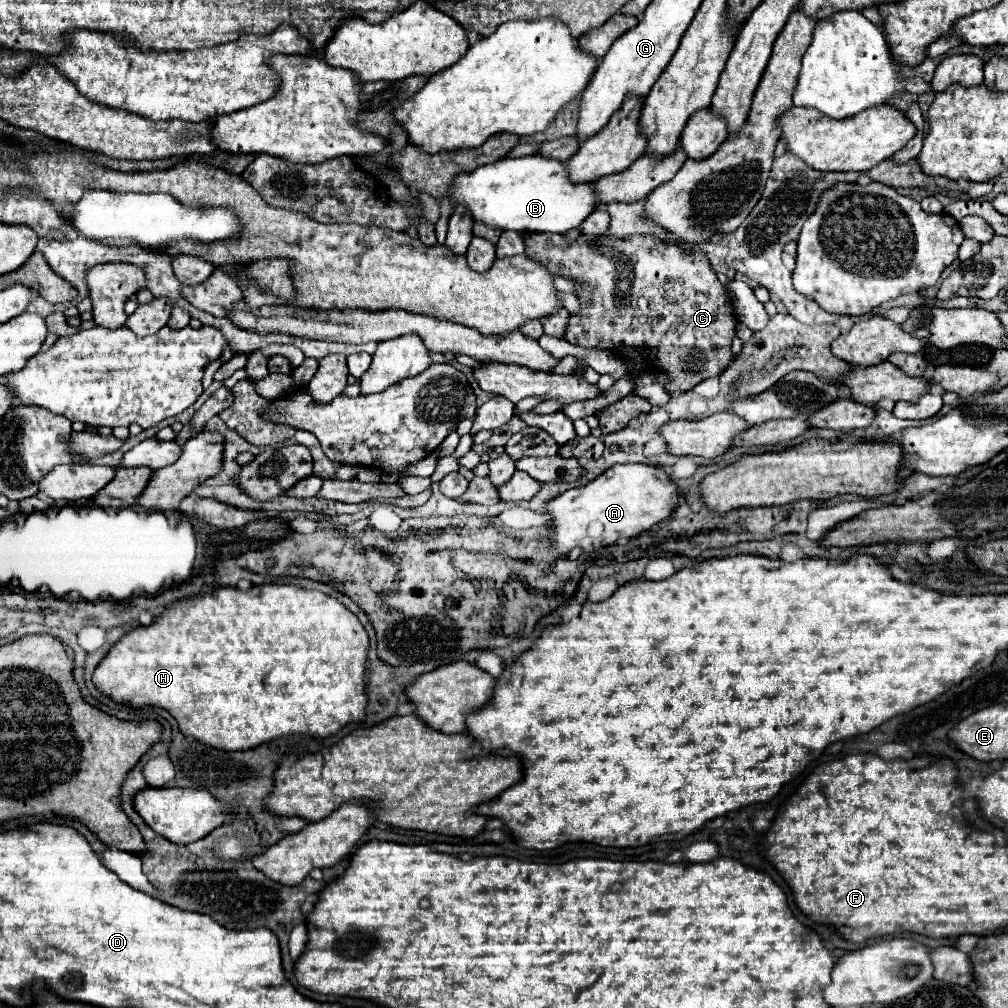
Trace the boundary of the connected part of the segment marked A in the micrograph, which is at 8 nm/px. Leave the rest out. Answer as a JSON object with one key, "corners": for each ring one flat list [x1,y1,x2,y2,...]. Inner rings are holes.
{"corners":[[615,464,587,486,567,490,545,504,545,514,551,516,551,542,547,546,557,558,561,558,573,548,581,548,581,552,589,554,615,544,619,538,633,538,641,530,649,530,667,520,677,498,677,486,661,468,649,464]]}

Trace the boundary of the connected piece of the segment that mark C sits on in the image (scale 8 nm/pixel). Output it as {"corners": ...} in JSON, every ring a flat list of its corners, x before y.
{"corners":[[527,232,523,234,525,238,525,254,531,256,533,260,545,264,553,274,557,272,559,276,567,276,567,278,577,278,585,284,583,288,583,294,579,294,577,298,581,300,581,312,579,314,571,314,569,318,569,330,567,330,567,336,565,340,573,342,573,344,579,344,579,346,585,346,585,348,601,348,601,350,613,350,617,346,631,346,631,348,637,348,639,354,643,354,647,360,651,360,659,370,667,372,671,376,669,384,667,384,667,390,669,392,687,392,687,390,693,390,699,382,711,378,711,376,719,376,731,362,731,340,735,338,735,316,731,318,731,304,729,304,729,294,725,292,725,286,717,280,715,272,711,270,709,266,709,260,695,252,695,254,687,254,683,250,679,250,677,246,673,244,663,244,661,240,653,238,653,236,633,236,629,240,611,240,611,238,605,238,605,236,597,236,597,238,587,238,587,236,579,236,577,240,573,242,567,242,563,236,549,236,549,234,539,234,539,232]]}

